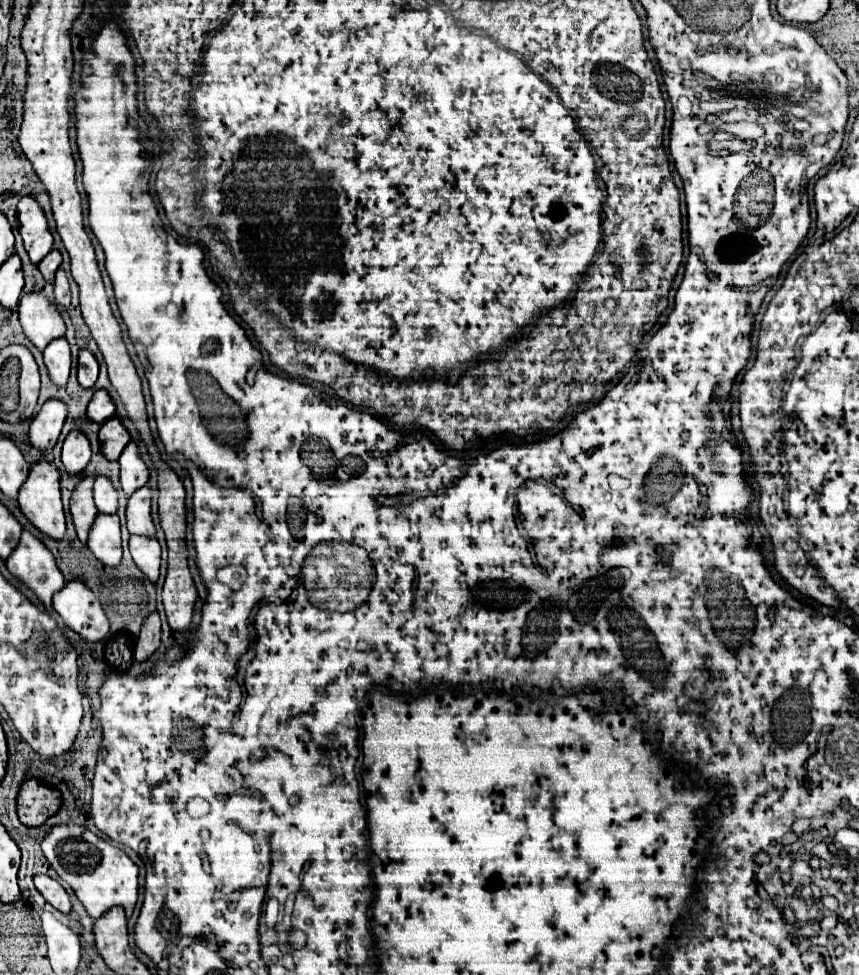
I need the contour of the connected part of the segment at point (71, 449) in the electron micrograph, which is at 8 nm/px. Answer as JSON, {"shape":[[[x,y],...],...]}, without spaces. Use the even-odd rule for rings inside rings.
{"shape":[[[71,431],[63,443],[63,455],[61,461],[65,465],[65,471],[69,475],[79,475],[91,459],[89,441],[81,431]]]}

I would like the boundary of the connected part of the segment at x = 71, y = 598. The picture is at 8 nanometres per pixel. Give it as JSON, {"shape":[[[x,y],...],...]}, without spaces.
{"shape":[[[71,581],[55,595],[53,609],[61,615],[65,625],[73,629],[85,641],[97,643],[109,637],[109,619],[101,609],[99,599],[83,585],[83,581]]]}

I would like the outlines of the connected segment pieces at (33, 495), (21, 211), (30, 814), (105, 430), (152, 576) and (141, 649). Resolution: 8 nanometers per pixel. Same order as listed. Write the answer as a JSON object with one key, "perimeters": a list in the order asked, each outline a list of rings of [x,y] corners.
{"perimeters":[[[[41,461],[31,467],[27,483],[19,491],[19,507],[43,535],[61,541],[65,535],[65,515],[55,465]]],[[[23,197],[17,205],[17,219],[29,259],[33,265],[37,265],[53,249],[53,237],[49,233],[43,209],[31,197]]],[[[27,779],[17,797],[19,821],[27,827],[41,827],[51,815],[61,809],[61,793],[39,779]]],[[[111,417],[111,419],[107,419],[107,423],[101,425],[99,443],[101,443],[103,455],[109,461],[117,461],[121,451],[129,443],[129,433],[127,433],[127,429],[121,425],[121,421],[117,417]]],[[[131,535],[129,539],[129,551],[135,561],[135,565],[149,577],[151,583],[159,577],[159,563],[161,563],[161,545],[155,537],[141,537]]],[[[151,613],[143,627],[141,627],[141,635],[137,639],[137,645],[135,645],[135,663],[143,663],[147,661],[161,645],[161,621],[159,621],[159,613]]]]}

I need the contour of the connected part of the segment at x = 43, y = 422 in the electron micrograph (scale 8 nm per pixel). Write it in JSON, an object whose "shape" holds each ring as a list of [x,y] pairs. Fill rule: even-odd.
{"shape":[[[49,399],[31,421],[31,427],[29,427],[31,447],[39,451],[53,449],[61,435],[65,417],[67,417],[67,407],[59,399]]]}

